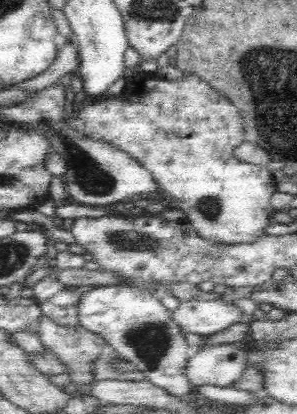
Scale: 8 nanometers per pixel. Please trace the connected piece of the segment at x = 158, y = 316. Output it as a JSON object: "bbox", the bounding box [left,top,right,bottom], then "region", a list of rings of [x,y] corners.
{"bbox":[77,285,194,396],"region":[[[127,285],[96,286],[95,290],[84,293],[83,300],[77,308],[79,325],[89,332],[100,334],[115,355],[135,366],[155,386],[164,388],[169,394],[177,396],[192,394],[194,388],[189,385],[189,381],[185,377],[185,366],[187,366],[189,356],[184,332],[171,319],[171,311],[163,306],[160,299],[160,294],[150,290],[138,290],[137,288],[127,287]]]}

